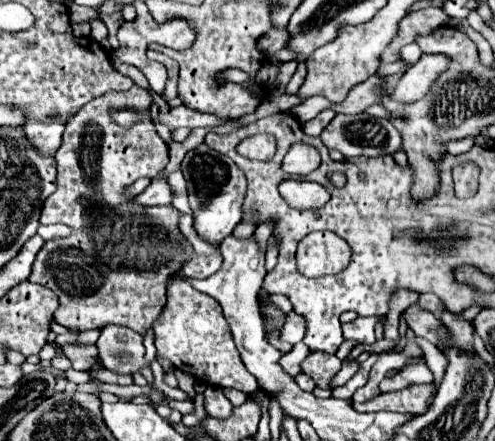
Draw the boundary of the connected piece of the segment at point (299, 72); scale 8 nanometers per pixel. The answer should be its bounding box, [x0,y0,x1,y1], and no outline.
[286,62,307,95]

